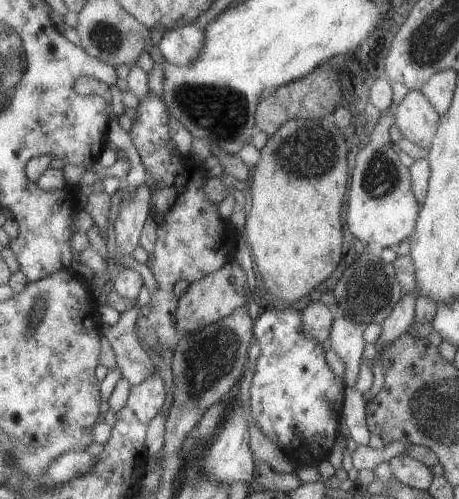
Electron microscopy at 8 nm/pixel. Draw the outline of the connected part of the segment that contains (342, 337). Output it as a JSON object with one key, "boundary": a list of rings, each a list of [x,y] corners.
{"boundary":[[[346,314],[336,318],[332,324],[330,334],[331,350],[334,350],[345,364],[345,380],[348,384],[357,383],[360,364],[362,364],[362,354],[366,342],[362,337],[364,327]]]}

